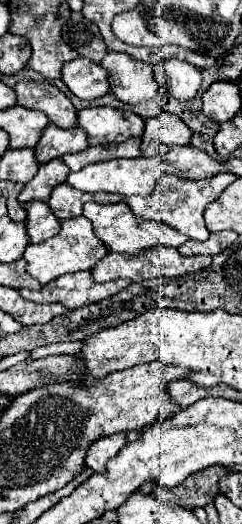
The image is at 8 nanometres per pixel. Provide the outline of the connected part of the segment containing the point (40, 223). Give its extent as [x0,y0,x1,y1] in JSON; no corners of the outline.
[23,201,59,243]

